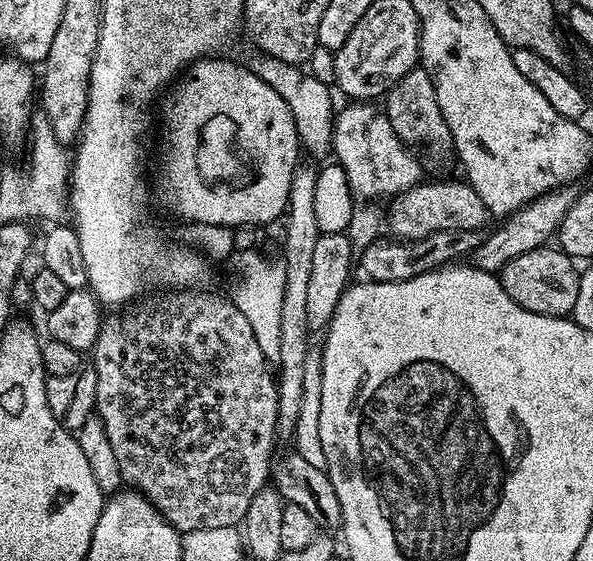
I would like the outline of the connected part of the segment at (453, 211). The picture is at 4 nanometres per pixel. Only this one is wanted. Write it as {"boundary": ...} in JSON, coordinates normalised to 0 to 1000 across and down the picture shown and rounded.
{"boundary":[[[789,324],[777,328],[703,328],[661,351],[653,371],[653,414],[671,428],[705,428],[740,410],[816,408],[821,373],[815,353]]]}

